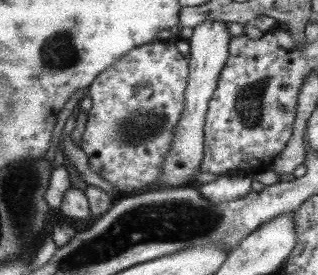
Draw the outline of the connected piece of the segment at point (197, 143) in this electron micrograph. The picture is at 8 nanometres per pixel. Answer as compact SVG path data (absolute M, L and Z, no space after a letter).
M202 21L197 27L192 28L191 36L186 40L190 46L188 51L190 74L187 76L187 87L184 91L184 108L174 127L176 131L172 133L172 143L168 147L168 153L162 159L160 175L152 185L146 187L144 192L191 185L192 178L196 175L200 162L203 161L204 122L207 117L208 102L215 93L219 74L227 61L229 40L230 35L223 21Z

